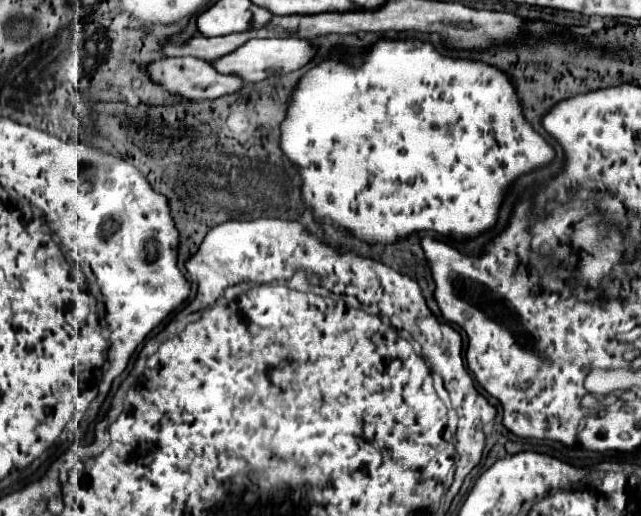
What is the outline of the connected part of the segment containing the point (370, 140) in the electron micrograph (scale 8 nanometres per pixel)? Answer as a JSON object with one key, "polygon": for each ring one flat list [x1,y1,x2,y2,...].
{"polygon":[[415,37,392,40,380,38,373,45,371,53,367,53,365,63,359,67,347,65,339,53,333,53,331,59,313,67,295,87,285,123,281,123,281,149,299,167,303,177,301,197,305,205,313,209,317,219,331,217,341,227,349,229,357,239,381,245,405,239,411,231,437,231,441,235,467,235,471,239,477,237,495,225,499,205,511,181,523,173,533,171,535,167,547,165,555,157,553,147,549,147,549,143,539,133,535,133,529,123,525,123,521,111,517,111,517,103,513,103,513,87,505,83,505,75,497,75,493,67,479,61,441,57,429,41]]}

